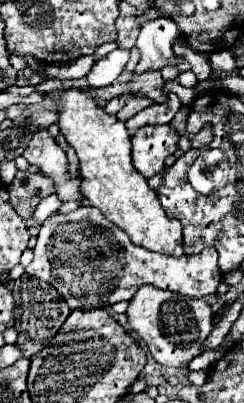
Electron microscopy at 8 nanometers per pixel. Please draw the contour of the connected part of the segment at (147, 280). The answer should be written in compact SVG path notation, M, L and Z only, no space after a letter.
M80 206L70 214L54 214L46 218L38 232L34 260L26 272L38 280L50 282L72 310L106 308L120 300L130 300L142 284L154 284L156 288L180 292L184 296L204 298L216 294L216 288L222 282L218 252L214 248L182 258L148 252L132 244L128 234L108 222L94 206Z

